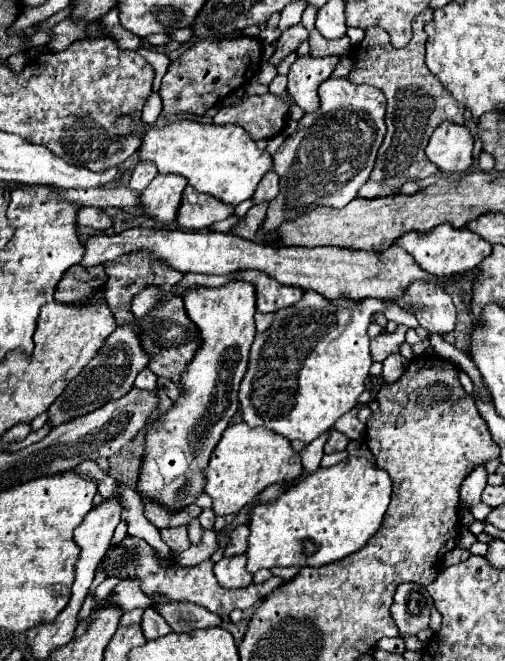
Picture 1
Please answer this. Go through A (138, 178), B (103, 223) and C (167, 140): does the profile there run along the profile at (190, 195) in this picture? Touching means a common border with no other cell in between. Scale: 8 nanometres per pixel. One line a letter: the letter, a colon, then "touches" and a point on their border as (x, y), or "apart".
A: apart
B: apart
C: touches (210, 195)

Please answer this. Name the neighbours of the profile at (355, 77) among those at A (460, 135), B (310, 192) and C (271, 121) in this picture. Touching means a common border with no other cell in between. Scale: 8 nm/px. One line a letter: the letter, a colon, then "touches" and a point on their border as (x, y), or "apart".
A: touches (429, 140)
B: touches (385, 122)
C: apart

